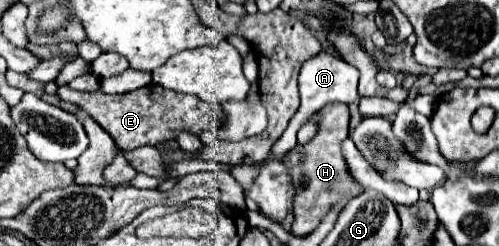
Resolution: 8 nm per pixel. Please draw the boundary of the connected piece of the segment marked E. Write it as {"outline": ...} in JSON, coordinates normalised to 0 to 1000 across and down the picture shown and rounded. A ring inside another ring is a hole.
{"outline":[[[315,341],[275,358],[255,382],[210,382],[210,374],[154,374],[138,350],[118,350],[118,398],[130,415],[146,415],[162,431],[194,504],[206,512],[230,569],[242,610],[267,610],[287,585],[319,585],[347,561],[347,528],[375,528],[383,545],[399,545],[403,528],[435,528],[447,496],[443,431],[415,423],[395,390],[375,390],[359,374],[343,374]]]}

